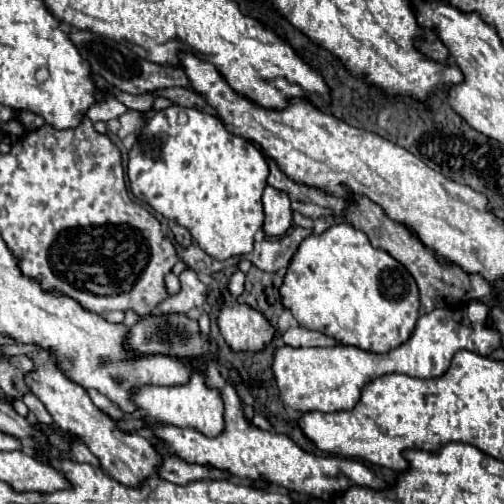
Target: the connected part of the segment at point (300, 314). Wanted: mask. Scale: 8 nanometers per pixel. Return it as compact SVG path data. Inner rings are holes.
M335 223L325 233L303 239L283 279L281 297L285 309L293 313L299 325L327 325L323 331L341 345L353 345L373 353L387 353L403 345L419 319L419 291L413 275L389 253L375 249L363 231L347 223Z

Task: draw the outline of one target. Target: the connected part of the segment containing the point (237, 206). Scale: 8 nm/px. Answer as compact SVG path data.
M171 105L157 111L129 151L127 175L137 199L187 227L197 245L213 259L251 253L253 235L261 227L271 237L281 237L291 227L291 201L285 191L267 187L269 165L261 151L229 133L217 117L197 109Z

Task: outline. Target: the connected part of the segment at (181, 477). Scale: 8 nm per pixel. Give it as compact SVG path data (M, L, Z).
M167 457L161 461L157 475L165 481L177 483L177 485L187 485L193 481L201 479L227 479L229 473L217 471L213 467L201 467L201 465L189 465L177 457Z

